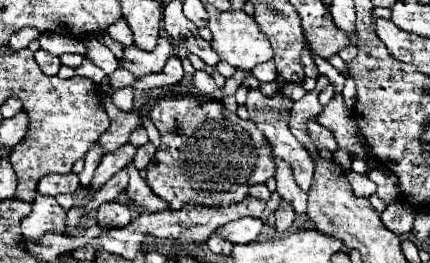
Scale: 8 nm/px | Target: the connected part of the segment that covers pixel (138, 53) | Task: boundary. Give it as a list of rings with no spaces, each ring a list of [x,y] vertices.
[[[158,38],[158,44],[152,52],[140,50],[138,46],[124,48],[124,58],[118,60],[118,68],[126,68],[136,78],[142,78],[146,74],[160,72],[172,54],[176,54],[174,46],[166,38]]]

